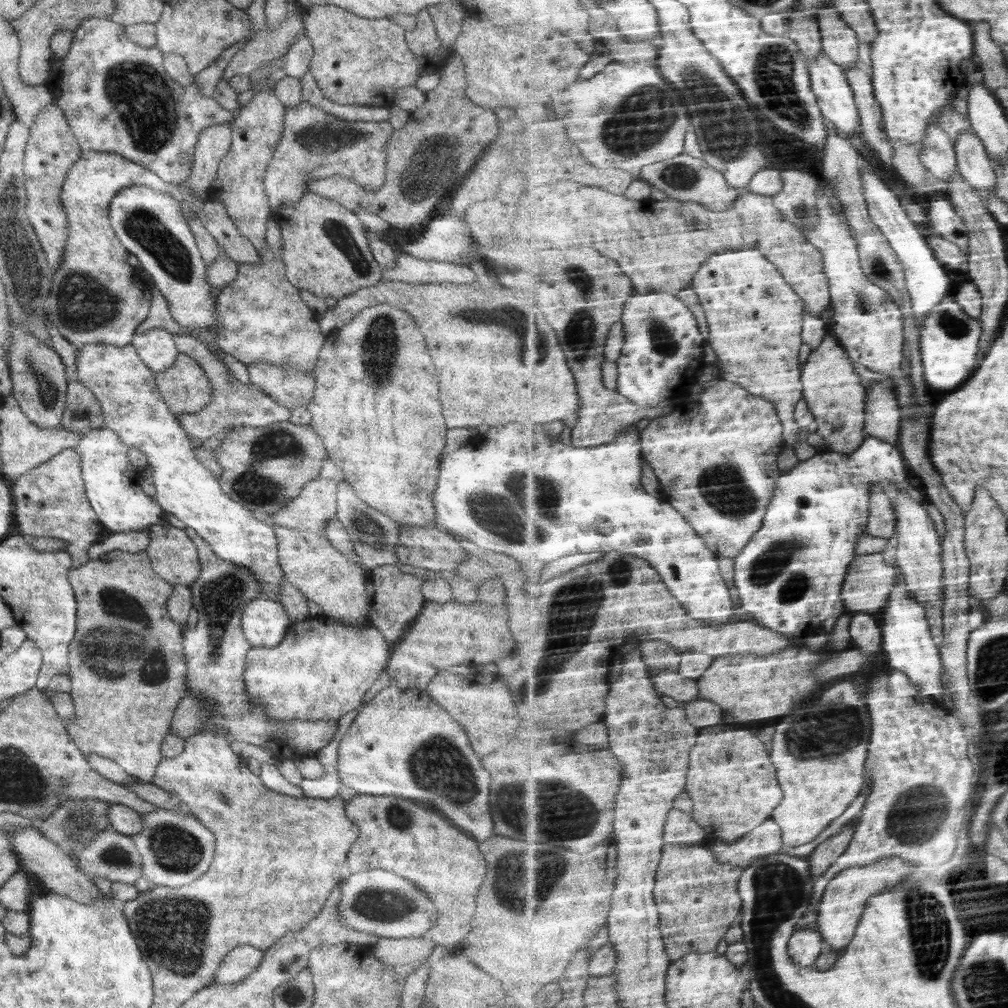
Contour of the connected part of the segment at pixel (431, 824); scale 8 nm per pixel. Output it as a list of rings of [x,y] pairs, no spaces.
[[[358,794],[346,801],[345,811],[346,816],[358,826],[359,832],[347,856],[351,874],[382,868],[406,877],[418,888],[422,888],[440,912],[438,924],[428,932],[428,936],[438,946],[454,951],[454,946],[462,942],[470,930],[470,920],[476,908],[474,900],[487,873],[487,862],[478,848],[478,842],[454,826],[440,811],[402,797]]]

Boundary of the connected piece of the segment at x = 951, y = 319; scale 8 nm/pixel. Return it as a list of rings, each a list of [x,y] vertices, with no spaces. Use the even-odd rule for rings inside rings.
[[[955,293],[946,296],[942,304],[938,304],[928,320],[924,322],[920,334],[922,335],[922,359],[924,359],[924,369],[926,369],[926,380],[934,390],[942,392],[952,392],[963,386],[982,367],[980,361],[980,346],[982,346],[984,336],[984,325],[980,318],[974,318],[956,300]]]

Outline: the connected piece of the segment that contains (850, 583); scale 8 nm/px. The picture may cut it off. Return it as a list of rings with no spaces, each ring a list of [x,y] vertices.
[[[885,553],[862,555],[852,562],[851,572],[848,573],[847,584],[844,585],[843,597],[847,603],[848,613],[881,614],[890,606],[892,590],[901,580],[898,563],[889,562]]]

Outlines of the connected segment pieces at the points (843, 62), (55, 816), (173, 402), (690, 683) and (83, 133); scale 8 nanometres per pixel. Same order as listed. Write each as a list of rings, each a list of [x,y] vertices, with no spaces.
[[[828,4],[820,10],[820,18],[817,20],[824,37],[824,50],[832,58],[832,62],[839,63],[846,71],[856,66],[861,50],[858,32],[836,8]]]
[[[96,798],[66,799],[35,827],[40,830],[40,834],[44,834],[44,838],[48,838],[52,844],[60,846],[60,850],[74,857],[74,852],[80,852],[84,846],[88,846],[100,830],[111,828],[108,808],[108,802]]]
[[[178,353],[172,367],[155,373],[155,382],[175,417],[194,414],[212,400],[210,379],[198,361],[184,353]]]
[[[651,667],[649,670],[660,695],[673,697],[680,705],[696,701],[700,697],[701,689],[697,679],[686,678],[682,673],[674,670],[666,670],[660,674],[656,674]]]
[[[88,18],[88,20],[80,22],[80,26],[76,26],[68,54],[66,54],[64,58],[60,58],[60,60],[51,60],[50,78],[47,78],[45,85],[52,93],[57,106],[64,111],[66,122],[70,125],[70,130],[74,133],[74,137],[83,152],[97,151],[98,153],[118,154],[128,161],[144,166],[147,170],[156,174],[161,180],[164,180],[164,182],[174,185],[185,185],[191,178],[195,147],[200,137],[200,132],[202,132],[204,128],[208,128],[208,126],[214,126],[220,123],[231,123],[236,116],[236,112],[222,108],[214,97],[202,95],[194,81],[190,81],[190,83],[186,85],[177,83],[165,72],[164,66],[162,66],[162,52],[159,51],[157,47],[144,48],[132,42],[132,40],[126,36],[126,33],[124,33],[124,26],[108,18]]]

